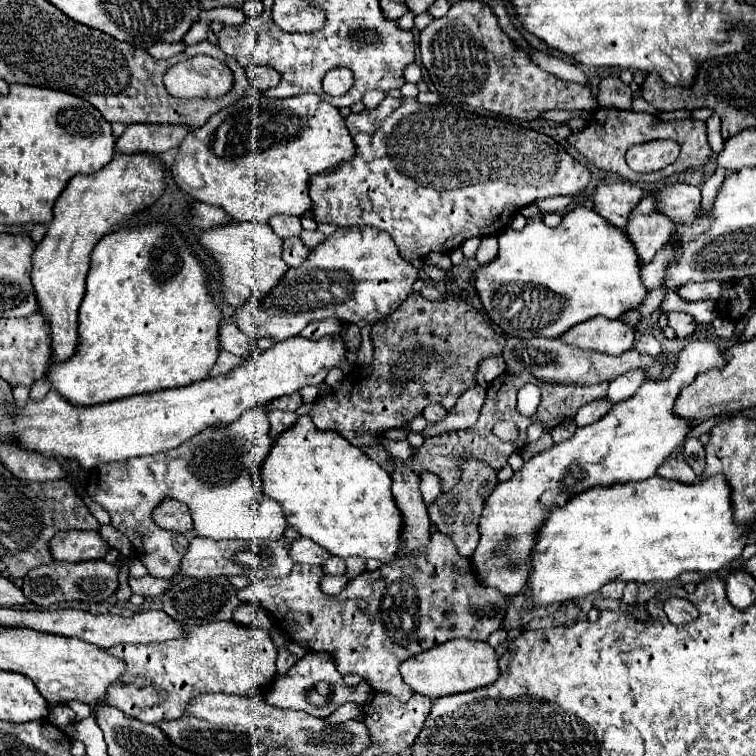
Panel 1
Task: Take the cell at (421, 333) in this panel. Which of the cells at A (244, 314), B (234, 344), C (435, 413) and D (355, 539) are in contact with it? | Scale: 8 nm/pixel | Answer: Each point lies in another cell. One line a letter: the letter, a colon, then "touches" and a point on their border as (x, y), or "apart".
A: touches (397, 308)
B: apart
C: touches (435, 403)
D: touches (347, 440)

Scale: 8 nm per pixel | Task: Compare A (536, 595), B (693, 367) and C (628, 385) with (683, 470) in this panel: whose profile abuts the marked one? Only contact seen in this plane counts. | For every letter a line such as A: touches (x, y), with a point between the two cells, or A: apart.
A: touches (675, 479)
B: touches (661, 464)
C: apart

